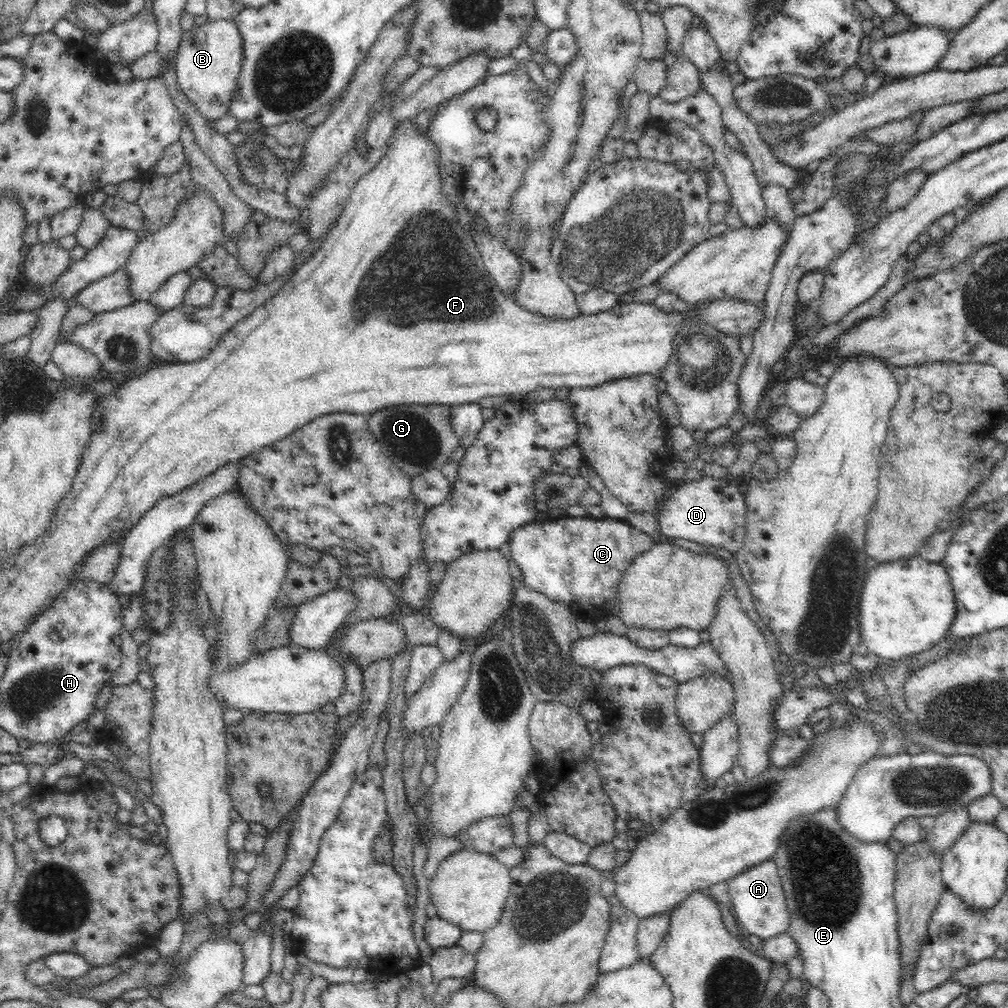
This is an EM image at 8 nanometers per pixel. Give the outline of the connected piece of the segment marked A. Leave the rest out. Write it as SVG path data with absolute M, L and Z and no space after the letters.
M772 859L754 868L748 868L738 876L728 878L726 882L729 887L728 895L733 904L733 914L746 936L754 935L760 939L767 939L787 932L790 917L785 892L777 864Z

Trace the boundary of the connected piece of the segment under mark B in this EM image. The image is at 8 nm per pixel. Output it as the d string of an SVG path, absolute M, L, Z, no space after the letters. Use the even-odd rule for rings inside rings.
M234 20L208 21L184 33L175 60L179 89L196 111L208 122L228 114L242 63L242 37Z

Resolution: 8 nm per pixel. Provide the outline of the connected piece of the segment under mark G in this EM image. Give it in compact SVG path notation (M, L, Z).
M398 404L366 415L373 437L384 454L407 476L420 476L431 469L440 469L458 451L458 433L452 423L452 405Z

